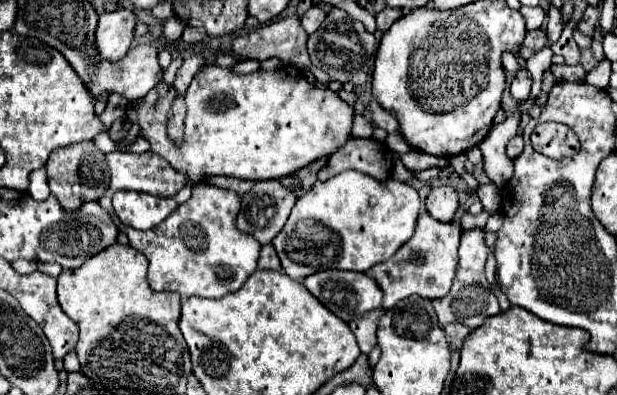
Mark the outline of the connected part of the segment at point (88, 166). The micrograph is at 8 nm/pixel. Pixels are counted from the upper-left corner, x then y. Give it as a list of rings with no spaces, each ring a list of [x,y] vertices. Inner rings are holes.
[[[92,142],[70,144],[66,148],[58,148],[50,154],[46,162],[48,172],[48,186],[50,192],[58,198],[64,210],[78,210],[84,202],[98,202],[110,184],[110,168],[106,164],[106,154],[94,148]]]

